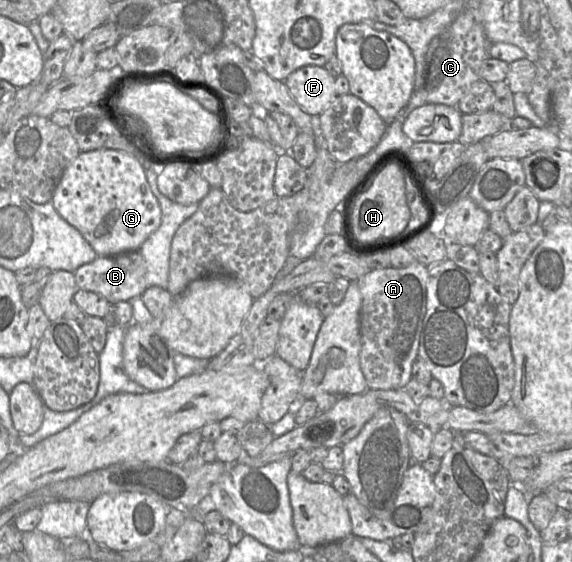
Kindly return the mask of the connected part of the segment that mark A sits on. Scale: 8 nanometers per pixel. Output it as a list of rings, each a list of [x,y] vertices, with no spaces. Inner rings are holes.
[[[415,261],[406,268],[371,270],[357,280],[362,296],[359,358],[368,389],[404,389],[411,380],[426,314],[428,278],[429,268]]]

